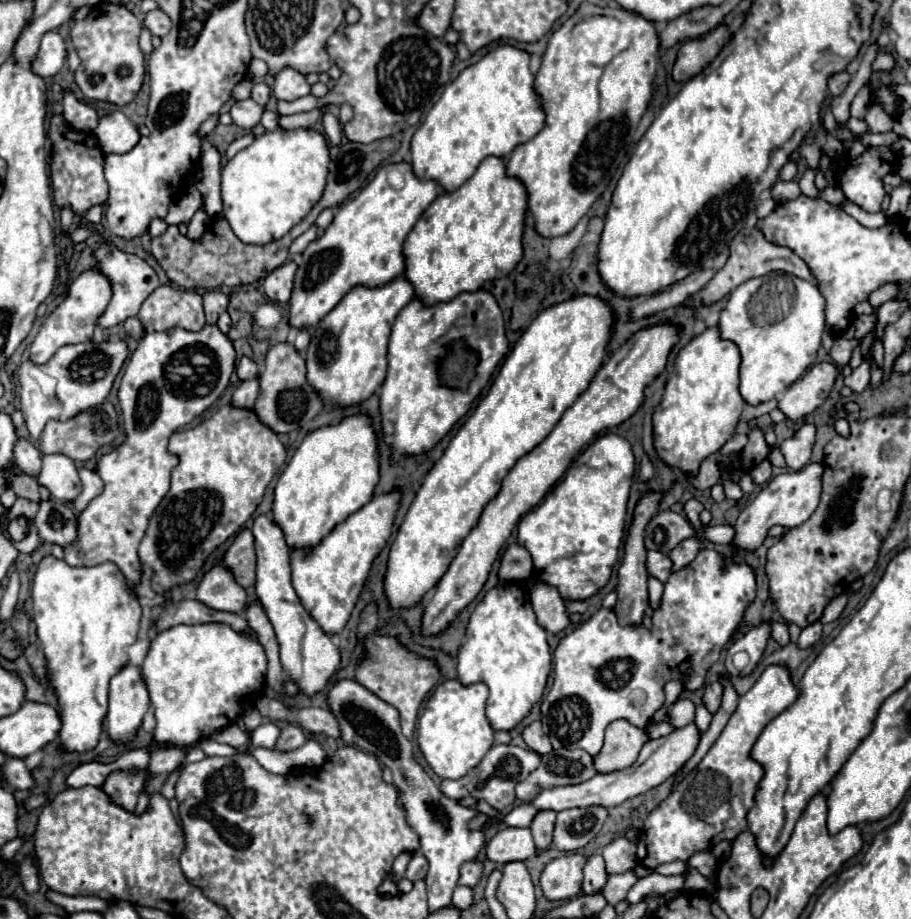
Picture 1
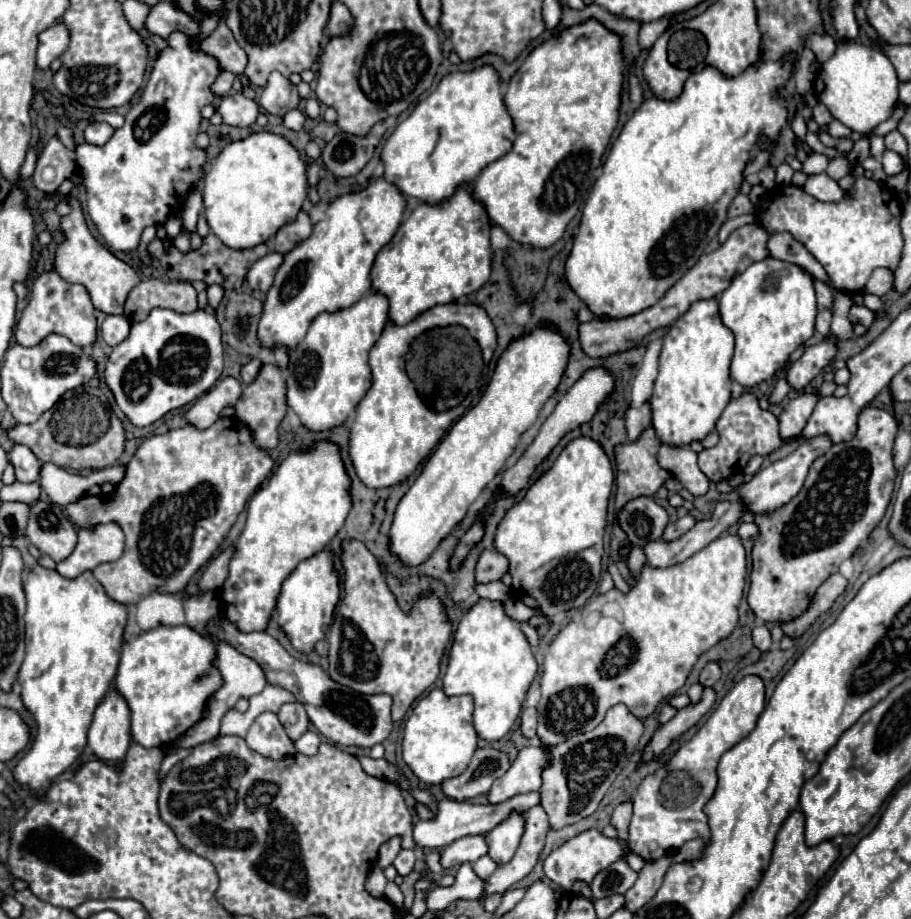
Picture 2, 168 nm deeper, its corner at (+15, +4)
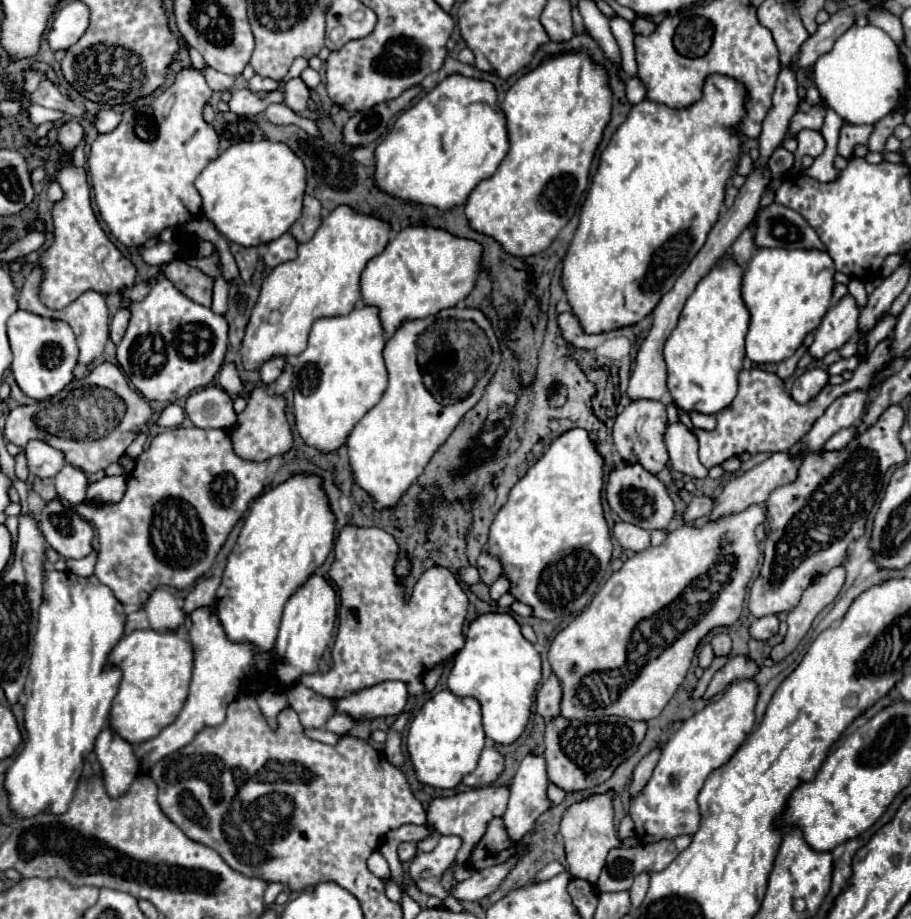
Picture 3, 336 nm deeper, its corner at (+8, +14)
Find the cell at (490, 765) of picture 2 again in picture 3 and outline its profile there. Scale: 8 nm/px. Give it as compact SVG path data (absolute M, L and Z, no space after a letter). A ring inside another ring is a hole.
M485 748L481 752L477 768L463 778L463 784L469 788L485 788L491 786L503 774L503 756L495 748Z

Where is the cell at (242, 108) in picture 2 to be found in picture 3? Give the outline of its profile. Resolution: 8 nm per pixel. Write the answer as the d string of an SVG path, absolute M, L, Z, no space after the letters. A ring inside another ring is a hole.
M283 88L269 92L267 98L259 98L251 90L237 90L229 100L229 110L239 116L255 116L263 112L271 102L283 102Z

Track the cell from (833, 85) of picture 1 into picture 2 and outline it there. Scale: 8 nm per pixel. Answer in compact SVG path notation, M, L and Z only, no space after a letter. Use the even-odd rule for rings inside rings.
M814 34L808 38L806 44L816 54L816 62L820 62L820 64L824 64L828 58L832 58L834 50L836 50L836 44L828 34L822 34L822 36Z

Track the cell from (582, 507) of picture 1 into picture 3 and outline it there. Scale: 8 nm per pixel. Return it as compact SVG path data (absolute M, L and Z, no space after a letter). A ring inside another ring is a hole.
M569 430L567 434L559 436L551 446L549 450L543 454L543 458L539 458L539 462L535 462L535 466L531 466L531 470L527 470L527 474L513 486L509 498L507 498L507 506L503 506L503 510L499 510L499 514L495 516L495 522L491 524L491 530L489 530L489 554L495 556L501 566L503 566L503 576L511 582L511 588L509 588L509 594L517 600L517 602L523 602L527 606L531 606L533 610L533 616L535 618L541 618L541 620L555 620L555 618L565 618L565 616L571 616L571 614L577 614L581 612L589 600L595 596L597 588L603 584L605 576L607 576L607 570L609 570L609 562L611 562L611 552L613 552L613 546L611 546L611 536L609 536L609 526L603 518L603 506L601 506L601 488L603 488L603 460L599 456L599 452L595 450L595 444L589 440L589 434L585 430Z

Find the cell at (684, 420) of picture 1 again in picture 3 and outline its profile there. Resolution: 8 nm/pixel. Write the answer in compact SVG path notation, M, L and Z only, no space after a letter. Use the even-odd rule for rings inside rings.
M725 254L697 284L695 292L687 298L683 312L679 316L677 328L671 332L667 344L665 344L665 362L669 372L669 392L675 400L675 404L685 412L703 412L703 414L715 414L723 408L727 408L735 394L737 394L737 376L743 366L745 358L745 334L749 330L749 310L741 296L741 280L743 280L743 268L731 258L731 254Z

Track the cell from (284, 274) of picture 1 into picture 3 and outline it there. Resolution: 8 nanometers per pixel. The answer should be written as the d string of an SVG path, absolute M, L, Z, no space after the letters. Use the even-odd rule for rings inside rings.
M289 232L267 244L267 254L265 254L267 266L275 268L275 266L295 260L295 258L297 258L297 242Z

